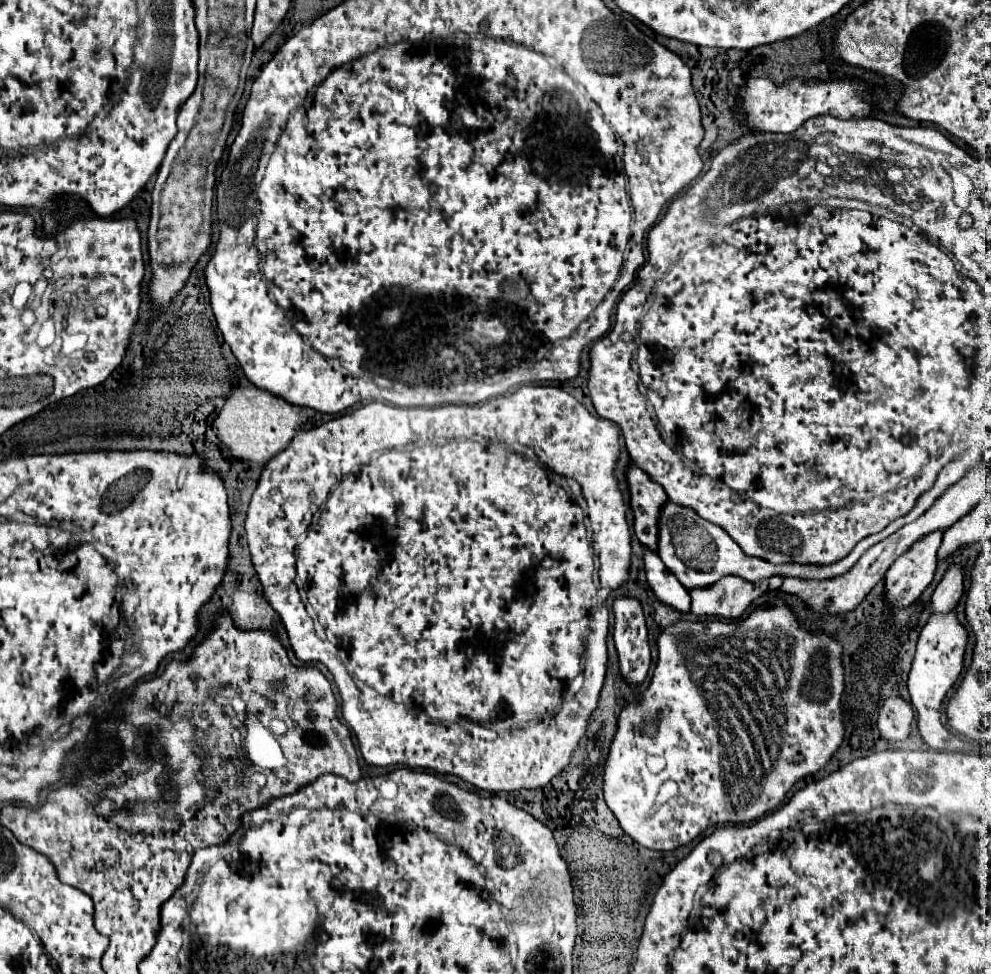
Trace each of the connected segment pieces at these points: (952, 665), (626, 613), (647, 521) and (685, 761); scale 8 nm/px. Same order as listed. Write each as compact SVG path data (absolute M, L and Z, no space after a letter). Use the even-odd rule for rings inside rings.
M955 611L945 615L931 615L919 635L913 665L907 677L907 689L909 689L911 705L915 707L915 713L917 713L917 729L921 733L921 739L931 749L937 749L937 751L969 753L969 741L961 741L945 725L941 725L941 703L963 671L965 645L967 645L967 631L957 621Z
M619 597L613 605L615 611L615 647L623 679L637 687L645 681L651 665L651 649L647 641L645 617L639 601Z
M633 463L629 465L627 481L633 509L633 531L647 549L657 551L659 513L667 503L667 495L659 483L653 483L647 473L643 473Z
M777 605L773 609L757 609L749 617L741 619L739 623L727 623L727 621L709 621L709 627L705 621L701 623L691 623L691 621L677 621L671 627L667 627L659 641L657 641L658 661L651 679L651 685L647 687L643 701L631 703L623 709L619 717L619 729L617 735L611 743L609 751L609 761L605 765L605 775L603 775L603 793L605 793L605 803L617 817L621 829L633 837L639 845L655 851L673 851L677 847L689 845L695 837L699 837L705 829L723 825L723 823L751 823L763 817L767 811L775 809L785 793L803 777L817 773L827 765L831 755L839 749L843 743L843 713L841 713L841 695L843 695L843 665L841 665L841 645L825 635L825 633L813 633L805 629L801 623L797 623L795 615L785 607ZM649 755L659 755L667 761L665 769L661 773L651 773L645 765L645 759ZM665 781L677 783L677 793L669 797L667 801L657 799L659 789Z

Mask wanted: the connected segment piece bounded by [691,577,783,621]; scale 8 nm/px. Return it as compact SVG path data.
M725 577L715 587L705 591L691 591L691 613L697 617L719 615L737 621L747 609L765 593L777 591L783 577L769 577L759 583L745 583L739 577Z

